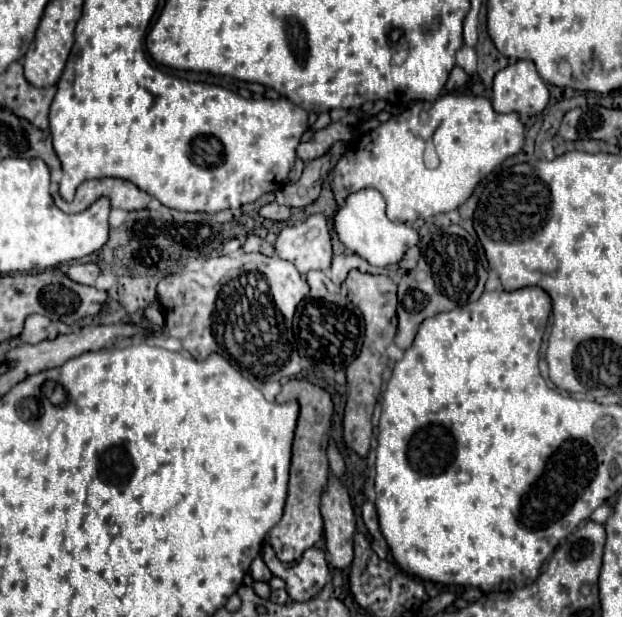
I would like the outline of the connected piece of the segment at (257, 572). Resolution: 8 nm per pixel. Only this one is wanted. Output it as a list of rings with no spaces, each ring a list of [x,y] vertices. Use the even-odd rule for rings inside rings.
[[[256,557],[254,561],[252,561],[252,567],[250,567],[250,571],[252,571],[252,577],[254,577],[254,581],[270,581],[274,575],[272,575],[272,571],[264,565],[264,561],[262,561],[262,557]]]

